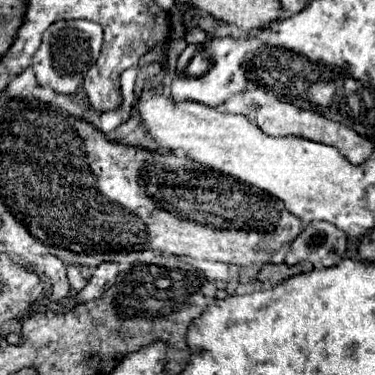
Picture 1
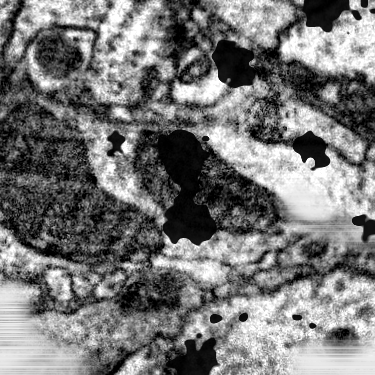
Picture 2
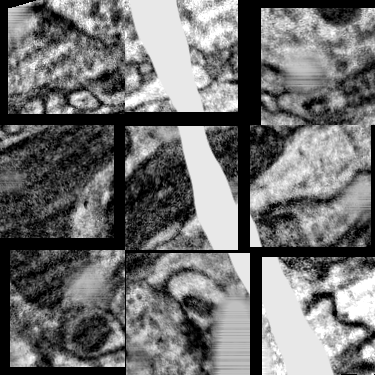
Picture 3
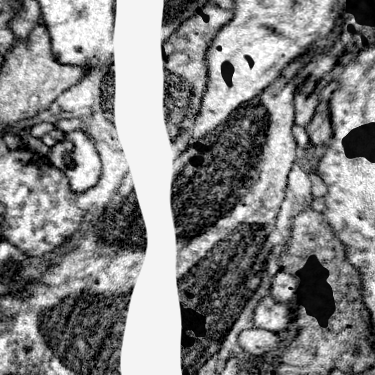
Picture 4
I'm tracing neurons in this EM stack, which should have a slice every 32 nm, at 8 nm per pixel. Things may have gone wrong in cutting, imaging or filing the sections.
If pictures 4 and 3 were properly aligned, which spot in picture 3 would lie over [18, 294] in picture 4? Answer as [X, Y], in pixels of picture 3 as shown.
[69, 325]

